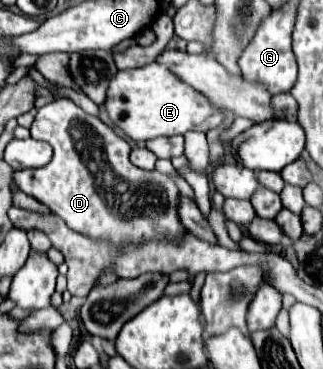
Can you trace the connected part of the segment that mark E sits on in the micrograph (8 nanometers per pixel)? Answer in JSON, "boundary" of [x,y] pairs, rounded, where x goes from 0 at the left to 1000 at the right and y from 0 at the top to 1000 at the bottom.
{"boundary":[[[452,173],[415,190],[365,190],[328,244],[322,293],[334,320],[409,379],[471,379],[489,369],[545,369],[582,352],[644,358],[681,341],[693,314],[638,260],[570,228],[508,173]]]}

